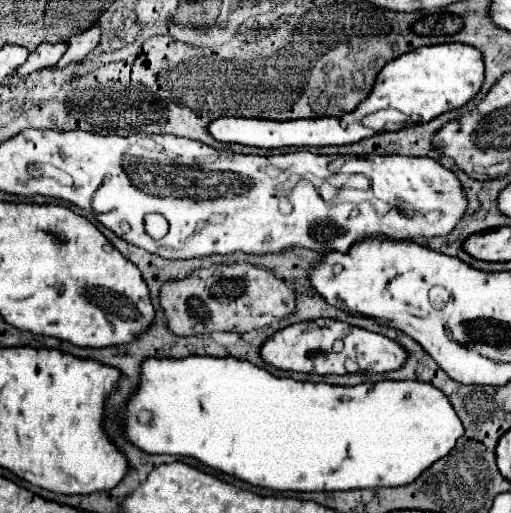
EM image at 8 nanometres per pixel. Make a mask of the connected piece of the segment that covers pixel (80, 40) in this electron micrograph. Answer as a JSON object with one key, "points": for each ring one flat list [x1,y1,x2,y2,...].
{"points":[[99,25,83,31,83,35,75,35,69,39,69,49,65,51,65,55,61,57,61,61,57,63,57,67,65,67,69,65,71,61,81,61,85,55,89,55,89,51,93,51,99,43,99,37,101,37,101,31,99,31]]}

